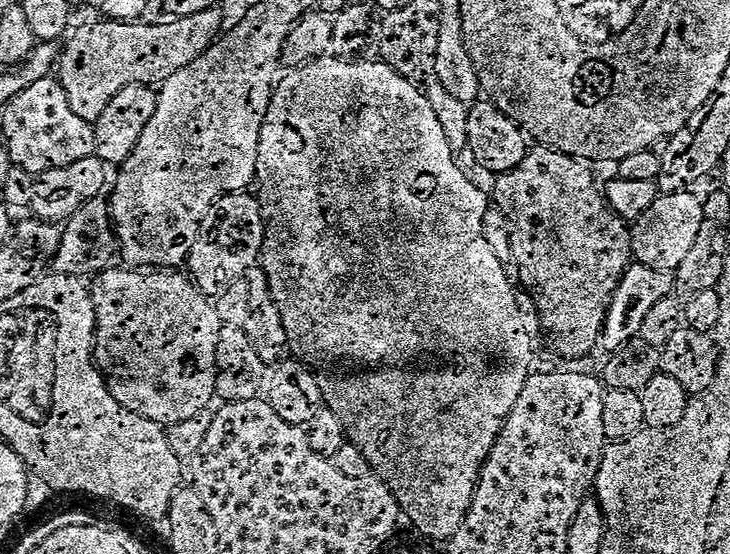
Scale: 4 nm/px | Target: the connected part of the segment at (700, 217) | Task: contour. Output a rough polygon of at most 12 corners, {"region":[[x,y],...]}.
{"region":[[701,197],[653,199],[630,228],[635,263],[677,271],[706,228]]}

